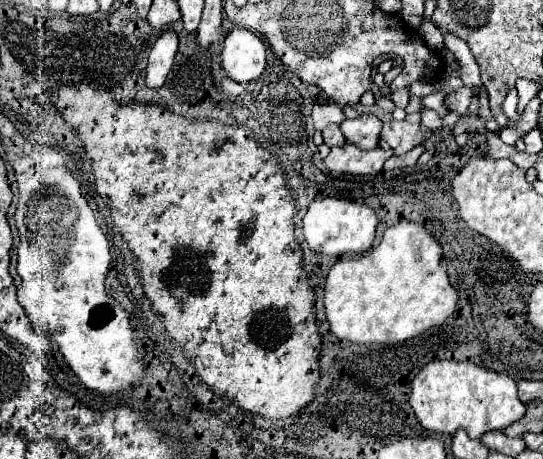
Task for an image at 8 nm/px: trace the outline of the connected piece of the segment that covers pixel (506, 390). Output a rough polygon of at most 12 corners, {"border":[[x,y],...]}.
{"border":[[431,361],[411,385],[423,429],[471,439],[525,415],[511,377]]}

